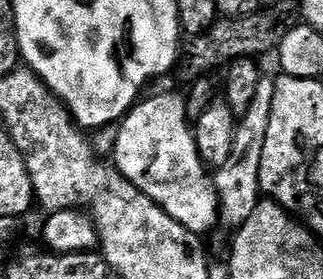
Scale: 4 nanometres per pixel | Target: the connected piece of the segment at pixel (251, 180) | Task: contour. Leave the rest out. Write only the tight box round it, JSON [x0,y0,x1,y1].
[215,78,276,226]

